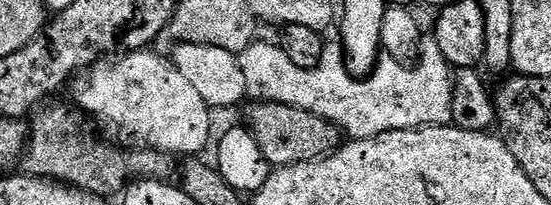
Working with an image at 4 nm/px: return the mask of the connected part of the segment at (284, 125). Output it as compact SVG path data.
M260 100L250 101L245 108L244 125L258 142L270 167L313 162L316 158L324 158L325 155L333 153L338 146L342 145L343 131L331 120L323 116L315 116L315 112L307 112L303 108L295 108L278 102Z

